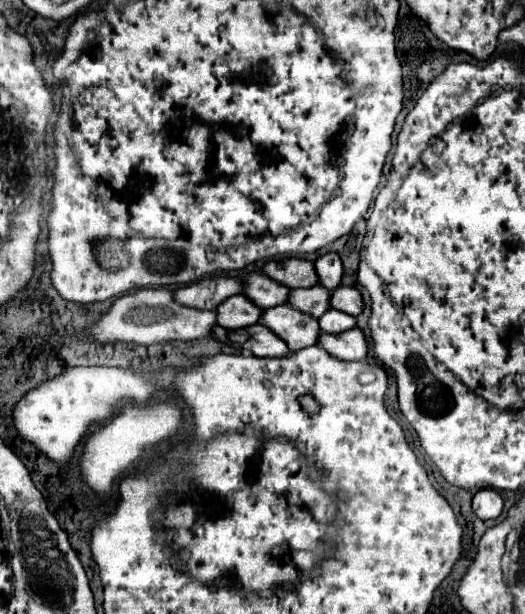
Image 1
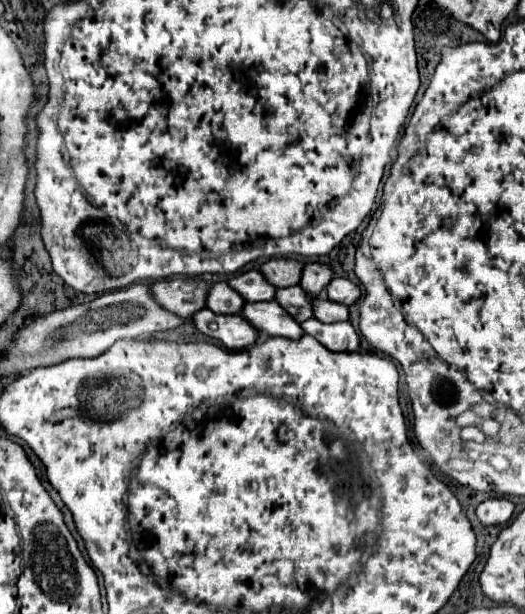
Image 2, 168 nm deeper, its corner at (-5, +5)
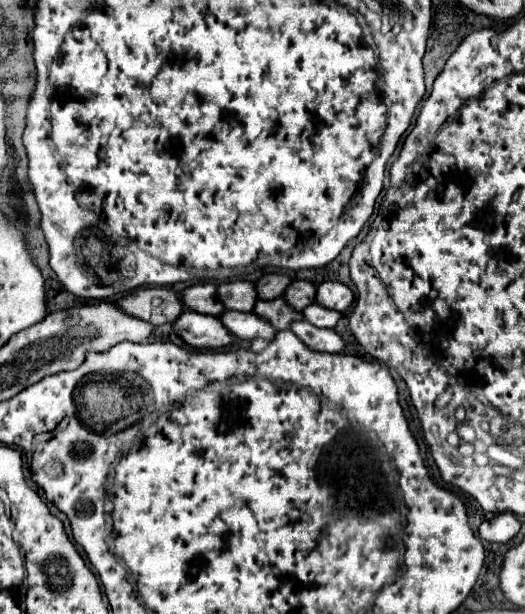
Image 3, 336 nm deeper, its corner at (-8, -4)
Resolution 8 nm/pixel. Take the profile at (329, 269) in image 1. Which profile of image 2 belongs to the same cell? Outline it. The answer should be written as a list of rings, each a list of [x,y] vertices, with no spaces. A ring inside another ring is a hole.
[[[307,264],[303,270],[303,278],[301,278],[301,288],[309,290],[309,294],[317,296],[319,292],[325,290],[325,286],[333,280],[333,268],[329,264]]]

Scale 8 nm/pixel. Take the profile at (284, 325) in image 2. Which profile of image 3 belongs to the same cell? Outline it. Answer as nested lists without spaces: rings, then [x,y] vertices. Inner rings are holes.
[[[224,311],[220,317],[220,323],[228,329],[230,335],[234,335],[236,339],[256,339],[262,337],[266,341],[270,341],[276,333],[272,331],[270,323],[264,323],[264,319],[252,315],[252,313],[240,313],[240,311]]]

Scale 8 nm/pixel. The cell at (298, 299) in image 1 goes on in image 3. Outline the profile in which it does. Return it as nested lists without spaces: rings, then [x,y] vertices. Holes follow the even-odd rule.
[[[282,297],[272,299],[272,301],[256,301],[252,313],[254,313],[254,315],[260,315],[264,321],[268,321],[276,331],[288,329],[292,321],[302,319],[302,313],[290,309],[290,307],[284,303]]]

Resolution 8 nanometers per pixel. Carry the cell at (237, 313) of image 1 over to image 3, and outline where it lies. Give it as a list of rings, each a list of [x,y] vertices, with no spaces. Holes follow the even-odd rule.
[[[196,283],[186,287],[180,293],[180,301],[186,309],[204,315],[218,317],[224,311],[222,303],[216,299],[216,287],[212,283]]]

